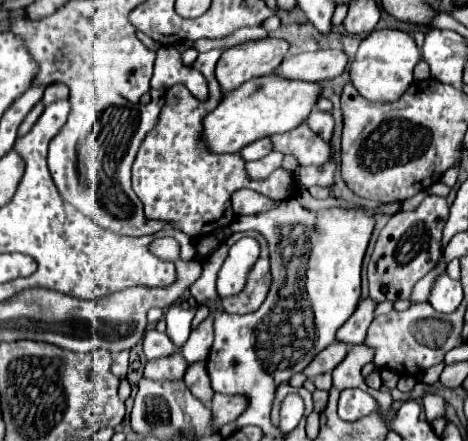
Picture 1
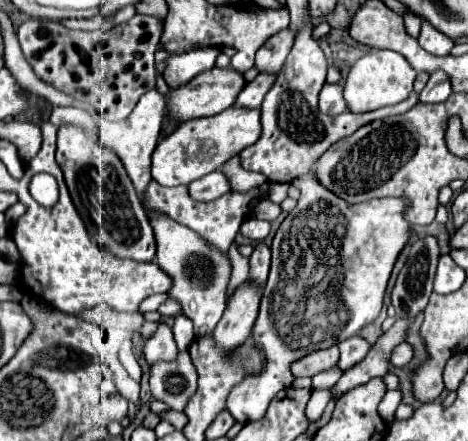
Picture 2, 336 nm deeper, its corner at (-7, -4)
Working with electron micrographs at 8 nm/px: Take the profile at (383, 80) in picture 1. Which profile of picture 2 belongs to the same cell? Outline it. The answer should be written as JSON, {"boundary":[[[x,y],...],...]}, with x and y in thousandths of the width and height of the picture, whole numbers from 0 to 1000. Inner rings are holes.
{"boundary":[[[788,113],[776,132],[759,141],[746,172],[737,177],[737,231],[750,254],[793,254],[831,236],[848,236],[865,227],[882,209],[891,163],[874,150],[857,122],[835,113]]]}

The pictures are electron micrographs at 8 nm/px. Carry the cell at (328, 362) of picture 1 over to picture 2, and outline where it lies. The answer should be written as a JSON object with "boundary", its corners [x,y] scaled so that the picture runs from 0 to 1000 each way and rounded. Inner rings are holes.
{"boundary":[[[707,785],[699,794],[677,794],[677,798],[665,798],[647,812],[639,812],[639,821],[622,825],[622,844],[630,857],[673,853],[699,834],[720,830],[720,816],[724,816],[724,794],[720,794],[720,785]]]}

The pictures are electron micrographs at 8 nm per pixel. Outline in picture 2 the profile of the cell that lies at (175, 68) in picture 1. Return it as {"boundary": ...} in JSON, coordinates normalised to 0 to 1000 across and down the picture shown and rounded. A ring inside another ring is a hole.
{"boundary":[[[442,104],[442,109],[404,113],[395,122],[370,127],[357,136],[348,177],[357,190],[365,190],[365,200],[382,200],[382,195],[400,190],[404,181],[412,181],[421,168],[451,159],[459,150],[459,136],[468,122],[472,122],[468,109]]]}

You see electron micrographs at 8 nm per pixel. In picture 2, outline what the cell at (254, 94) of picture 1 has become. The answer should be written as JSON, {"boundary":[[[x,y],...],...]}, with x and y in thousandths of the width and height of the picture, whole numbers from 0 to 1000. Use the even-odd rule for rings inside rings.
{"boundary":[[[485,245],[447,268],[391,277],[370,304],[340,317],[323,358],[323,404],[344,422],[400,422],[412,408],[468,385],[494,354],[545,327],[558,308],[558,259],[532,245]]]}

